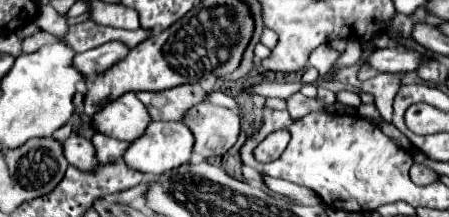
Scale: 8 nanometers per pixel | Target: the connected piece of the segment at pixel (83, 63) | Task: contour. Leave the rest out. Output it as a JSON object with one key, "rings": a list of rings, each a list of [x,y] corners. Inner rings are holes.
{"rings":[[[111,41],[105,43],[101,47],[89,49],[81,55],[75,55],[73,59],[73,67],[83,75],[83,77],[93,77],[95,73],[101,73],[105,69],[111,67],[111,63],[117,63],[119,59],[123,59],[127,55],[127,47],[119,41]]]}

